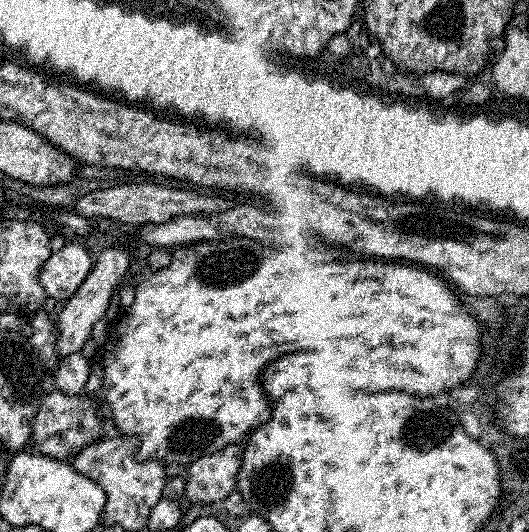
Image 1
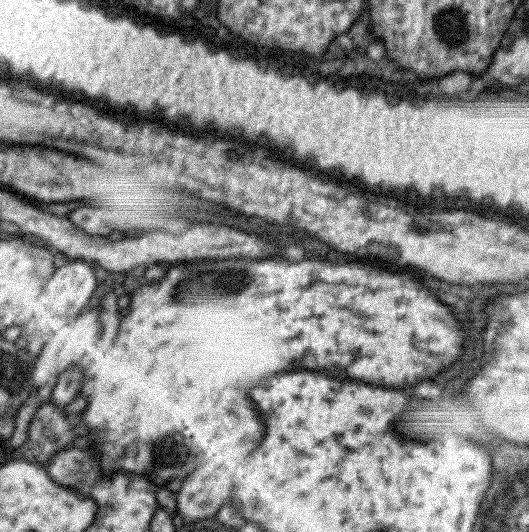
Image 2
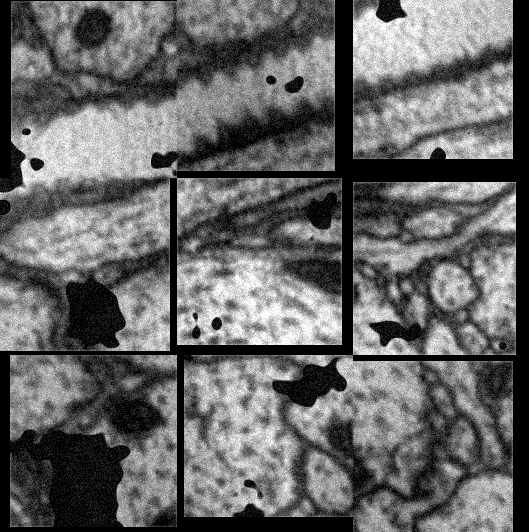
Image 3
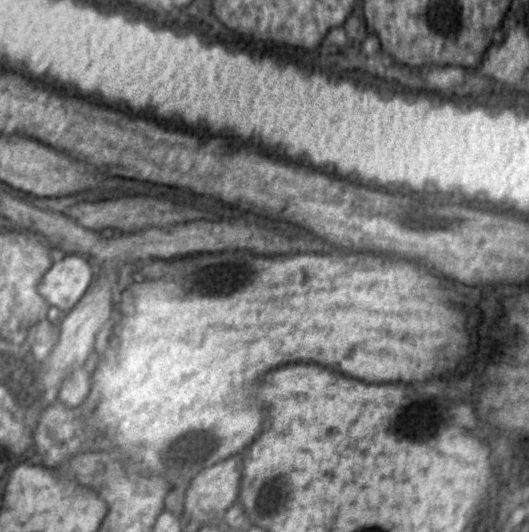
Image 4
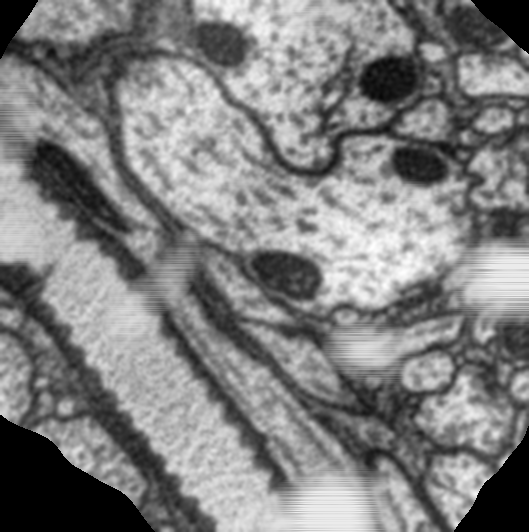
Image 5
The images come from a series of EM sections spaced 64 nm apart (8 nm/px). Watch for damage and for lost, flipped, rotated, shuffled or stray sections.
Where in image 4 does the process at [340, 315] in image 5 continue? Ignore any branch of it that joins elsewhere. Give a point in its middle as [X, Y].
[155, 269]

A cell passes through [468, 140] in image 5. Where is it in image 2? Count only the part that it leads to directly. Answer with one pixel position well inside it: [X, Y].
[164, 500]

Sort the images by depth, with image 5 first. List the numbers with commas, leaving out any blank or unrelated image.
5, 1, 4, 2, 3

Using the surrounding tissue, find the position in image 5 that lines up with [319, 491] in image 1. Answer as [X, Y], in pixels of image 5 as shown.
[360, 44]

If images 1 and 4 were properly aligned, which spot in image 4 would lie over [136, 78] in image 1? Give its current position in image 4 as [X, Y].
[139, 87]

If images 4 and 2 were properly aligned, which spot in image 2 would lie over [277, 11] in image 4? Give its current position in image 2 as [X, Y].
[283, 15]

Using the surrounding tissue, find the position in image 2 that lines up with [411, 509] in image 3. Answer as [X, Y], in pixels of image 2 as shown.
[95, 500]

